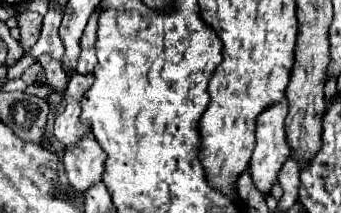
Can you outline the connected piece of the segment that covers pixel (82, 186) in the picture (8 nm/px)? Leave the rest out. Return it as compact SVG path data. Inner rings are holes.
M87 134L77 146L65 148L63 166L73 190L83 194L89 186L101 182L101 174L105 172L105 152L97 146L93 134Z

